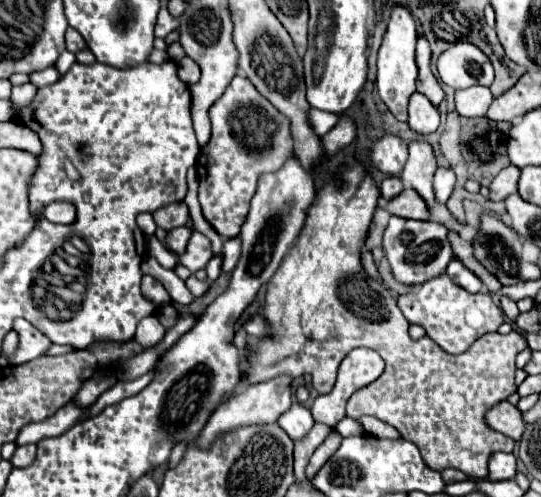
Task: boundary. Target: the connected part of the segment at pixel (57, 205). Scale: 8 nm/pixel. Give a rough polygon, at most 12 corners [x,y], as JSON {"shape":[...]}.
{"shape":[[51,202],[43,216],[55,224],[75,222],[71,202]]}

